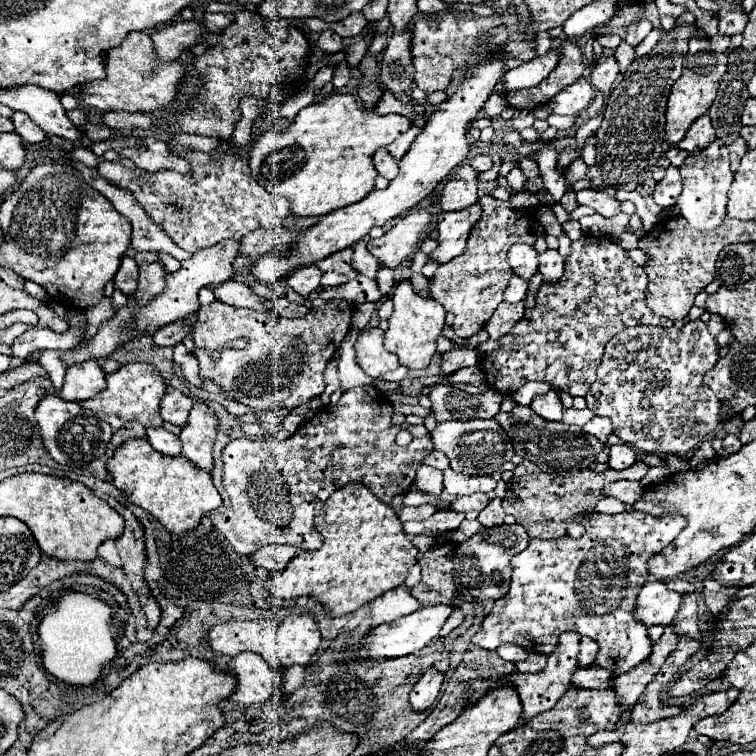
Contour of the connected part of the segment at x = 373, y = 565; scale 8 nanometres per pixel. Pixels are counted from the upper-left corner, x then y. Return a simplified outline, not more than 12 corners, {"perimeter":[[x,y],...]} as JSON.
{"perimeter":[[348,483],[266,589],[342,617],[404,585],[418,549],[390,505]]}

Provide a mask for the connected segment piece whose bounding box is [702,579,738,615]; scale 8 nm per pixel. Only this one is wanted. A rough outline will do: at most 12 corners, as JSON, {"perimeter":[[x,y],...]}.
{"perimeter":[[714,579],[702,583],[710,613],[718,615],[736,595],[736,587],[722,587]]}

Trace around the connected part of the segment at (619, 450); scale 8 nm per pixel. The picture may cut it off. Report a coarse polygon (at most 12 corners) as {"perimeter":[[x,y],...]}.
{"perimeter":[[628,445],[610,447],[612,469],[628,469],[636,453]]}

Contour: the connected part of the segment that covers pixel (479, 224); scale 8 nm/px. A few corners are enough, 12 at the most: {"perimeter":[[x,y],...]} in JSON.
{"perimeter":[[480,197],[466,251],[440,265],[430,297],[460,339],[502,303],[514,243],[534,245],[536,217]]}

